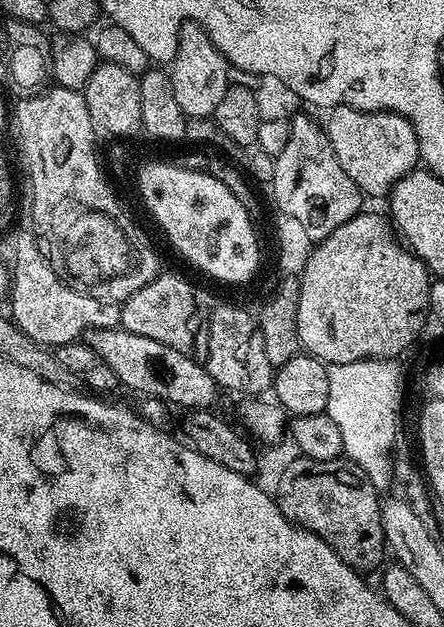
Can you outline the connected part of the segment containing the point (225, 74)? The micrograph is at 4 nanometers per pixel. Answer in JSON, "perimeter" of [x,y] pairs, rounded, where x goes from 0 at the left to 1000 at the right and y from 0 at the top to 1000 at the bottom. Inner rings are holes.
{"perimeter":[[[432,33],[417,35],[405,45],[401,81],[392,85],[392,97],[381,100],[378,116],[387,128],[387,147],[396,147],[396,159],[421,188],[473,188],[486,166],[495,166],[505,155],[511,137],[523,131],[507,89],[493,83],[486,70],[477,70],[459,45],[450,45],[446,35]]]}

